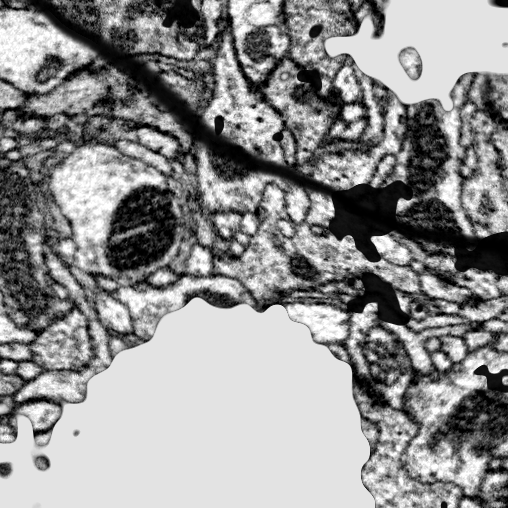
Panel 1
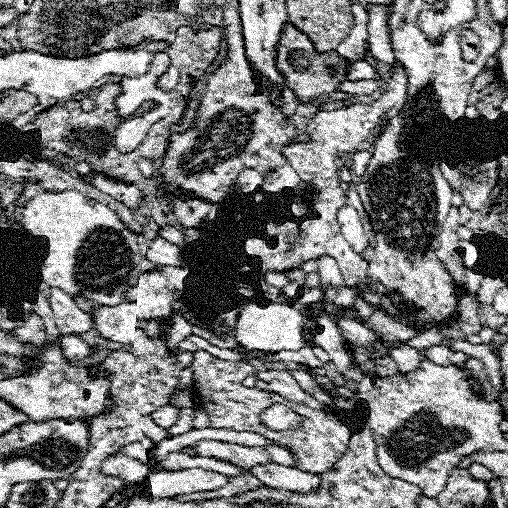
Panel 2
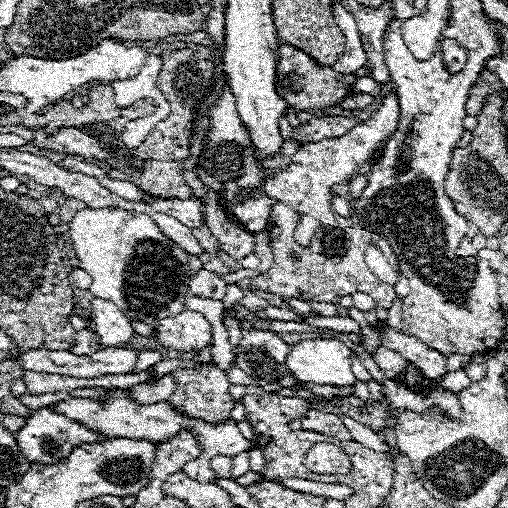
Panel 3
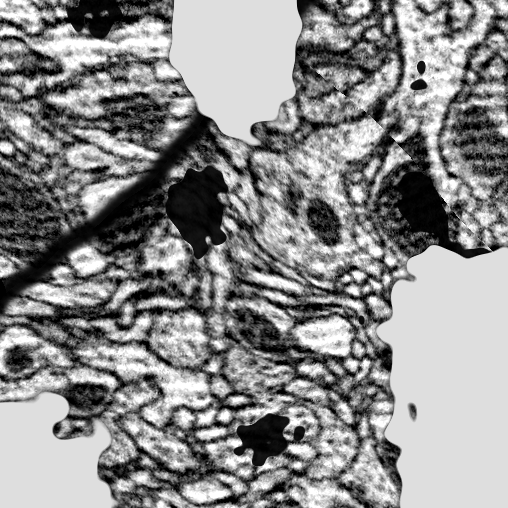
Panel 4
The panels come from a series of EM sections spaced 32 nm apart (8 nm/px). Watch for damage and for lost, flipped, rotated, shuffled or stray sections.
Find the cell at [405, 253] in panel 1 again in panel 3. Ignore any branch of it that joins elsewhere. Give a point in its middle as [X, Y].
[379, 264]

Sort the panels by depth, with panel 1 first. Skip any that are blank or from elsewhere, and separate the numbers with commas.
1, 2, 3, 4

